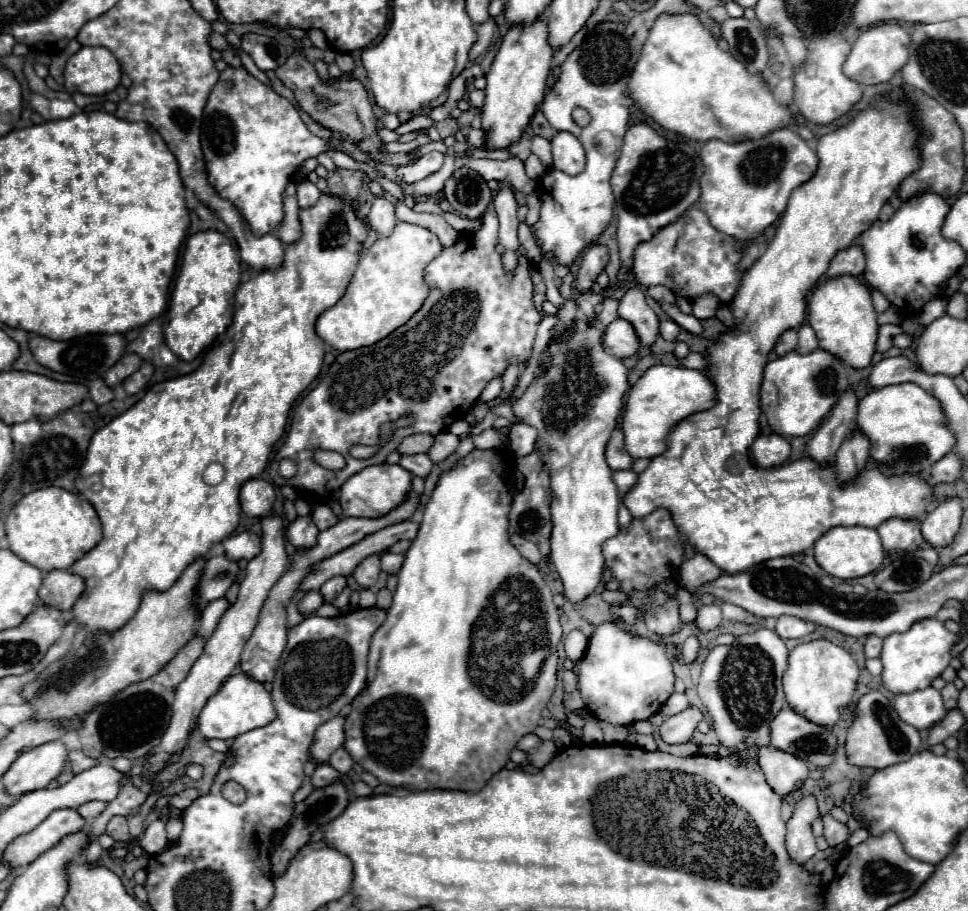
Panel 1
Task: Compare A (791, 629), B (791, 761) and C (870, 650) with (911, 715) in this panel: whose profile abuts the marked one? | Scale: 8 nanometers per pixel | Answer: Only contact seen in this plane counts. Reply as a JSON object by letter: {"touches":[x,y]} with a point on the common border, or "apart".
{"A":"apart","B":"apart","C":"apart"}

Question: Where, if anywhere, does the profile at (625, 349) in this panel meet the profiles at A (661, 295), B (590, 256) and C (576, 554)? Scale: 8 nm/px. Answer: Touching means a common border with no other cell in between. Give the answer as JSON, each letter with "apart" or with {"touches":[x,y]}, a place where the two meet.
{"A":"apart","B":"apart","C":{"touches":[607,351]}}

